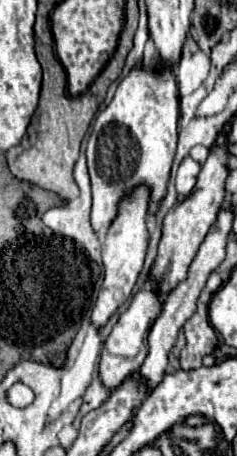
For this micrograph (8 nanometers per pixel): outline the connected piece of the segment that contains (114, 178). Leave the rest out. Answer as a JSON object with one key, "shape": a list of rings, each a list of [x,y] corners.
{"shape":[[[143,63],[135,65],[131,73],[119,83],[113,101],[97,115],[93,131],[87,143],[87,167],[91,177],[93,207],[91,225],[95,233],[103,233],[117,215],[117,199],[121,191],[137,187],[137,183],[149,183],[153,187],[153,199],[149,199],[149,215],[155,215],[167,193],[169,173],[177,147],[177,121],[179,121],[179,89],[175,71],[169,75],[153,75],[153,63],[147,71]]]}

